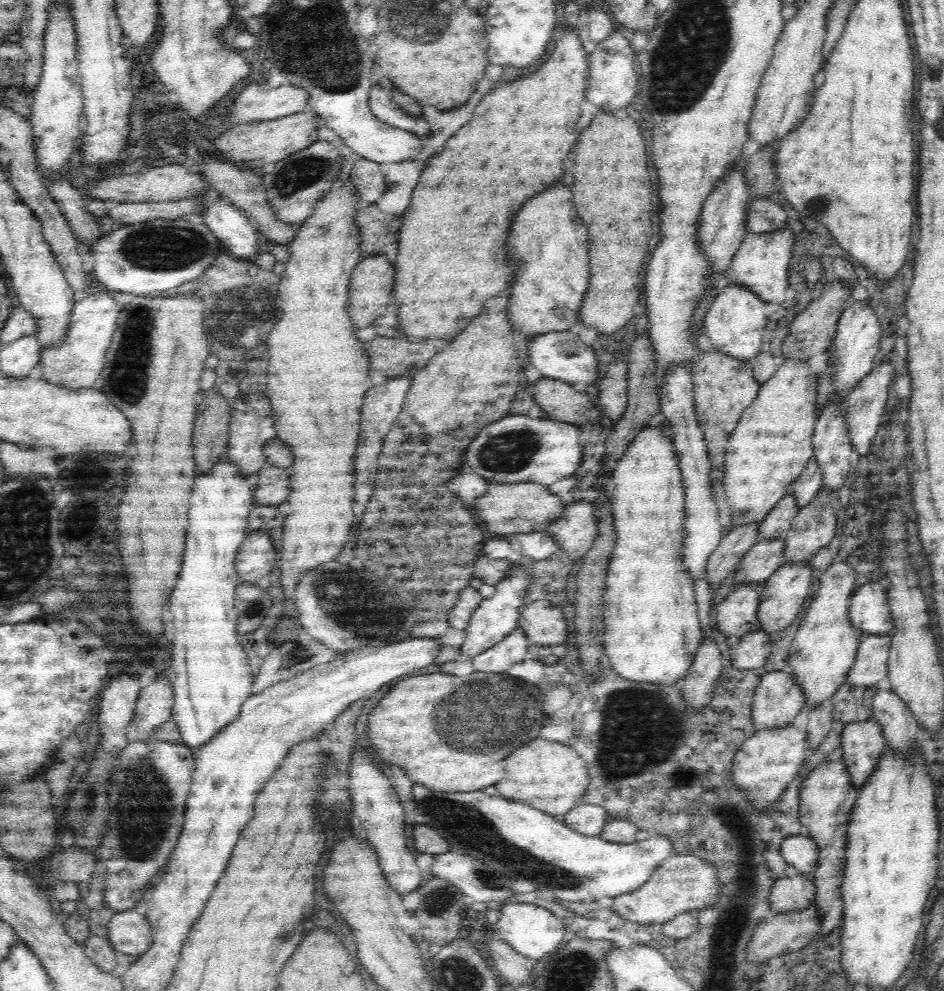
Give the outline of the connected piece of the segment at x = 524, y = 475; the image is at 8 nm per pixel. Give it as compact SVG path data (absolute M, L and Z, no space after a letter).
M506 415L483 428L464 452L464 462L474 470L472 474L460 474L448 482L448 488L456 492L464 504L470 504L488 492L490 484L514 484L514 482L538 482L549 487L558 480L570 478L580 469L584 447L580 443L582 426L551 421L548 418Z

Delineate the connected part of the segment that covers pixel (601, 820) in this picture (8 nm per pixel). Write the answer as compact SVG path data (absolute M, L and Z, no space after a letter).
M581 803L576 804L561 820L580 835L599 836L604 828L604 823L612 819L602 806Z

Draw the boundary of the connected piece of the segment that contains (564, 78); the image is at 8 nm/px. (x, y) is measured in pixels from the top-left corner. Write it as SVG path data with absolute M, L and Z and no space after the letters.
M570 26L561 27L562 35L560 39L552 42L548 54L548 58L528 76L522 76L518 80L512 82L504 82L500 86L496 86L492 92L488 92L488 96L484 96L484 100L480 100L480 104L474 110L472 120L462 126L458 130L458 134L448 142L446 150L438 152L436 156L432 156L427 163L424 164L418 184L412 192L410 204L402 214L403 224L399 230L399 239L397 240L398 254L397 260L393 264L395 267L395 280L393 293L398 299L398 323L401 336L410 336L412 339L420 340L454 340L464 328L475 320L481 314L484 303L493 296L505 292L513 279L513 272L510 272L510 260L506 258L506 238L510 232L510 224L516 216L516 212L520 210L520 206L532 196L542 192L544 188L548 188L550 184L554 184L558 180L558 176L564 172L564 158L568 156L568 152L572 150L572 146L576 144L576 122L580 118L580 102L584 100L588 80L588 52L584 50L584 45L574 28Z

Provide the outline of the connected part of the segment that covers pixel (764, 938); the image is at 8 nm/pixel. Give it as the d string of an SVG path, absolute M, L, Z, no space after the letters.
M815 904L801 911L775 914L767 920L762 920L752 932L752 939L746 952L747 960L754 962L767 962L771 957L780 956L806 947L813 939L819 936L821 915Z

